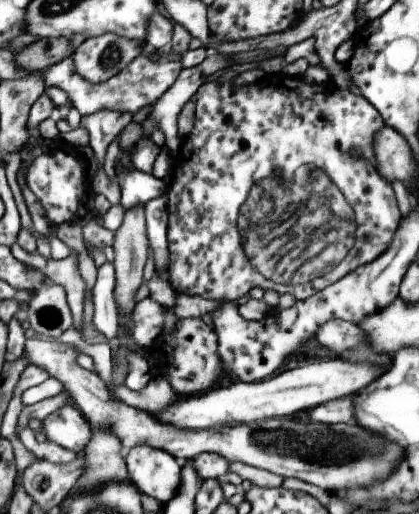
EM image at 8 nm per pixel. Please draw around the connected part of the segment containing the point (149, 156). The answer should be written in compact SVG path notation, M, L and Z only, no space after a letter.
M128 123L116 136L119 153L129 155L129 163L133 167L145 175L151 175L151 168L160 147L154 145L143 133L141 124Z

